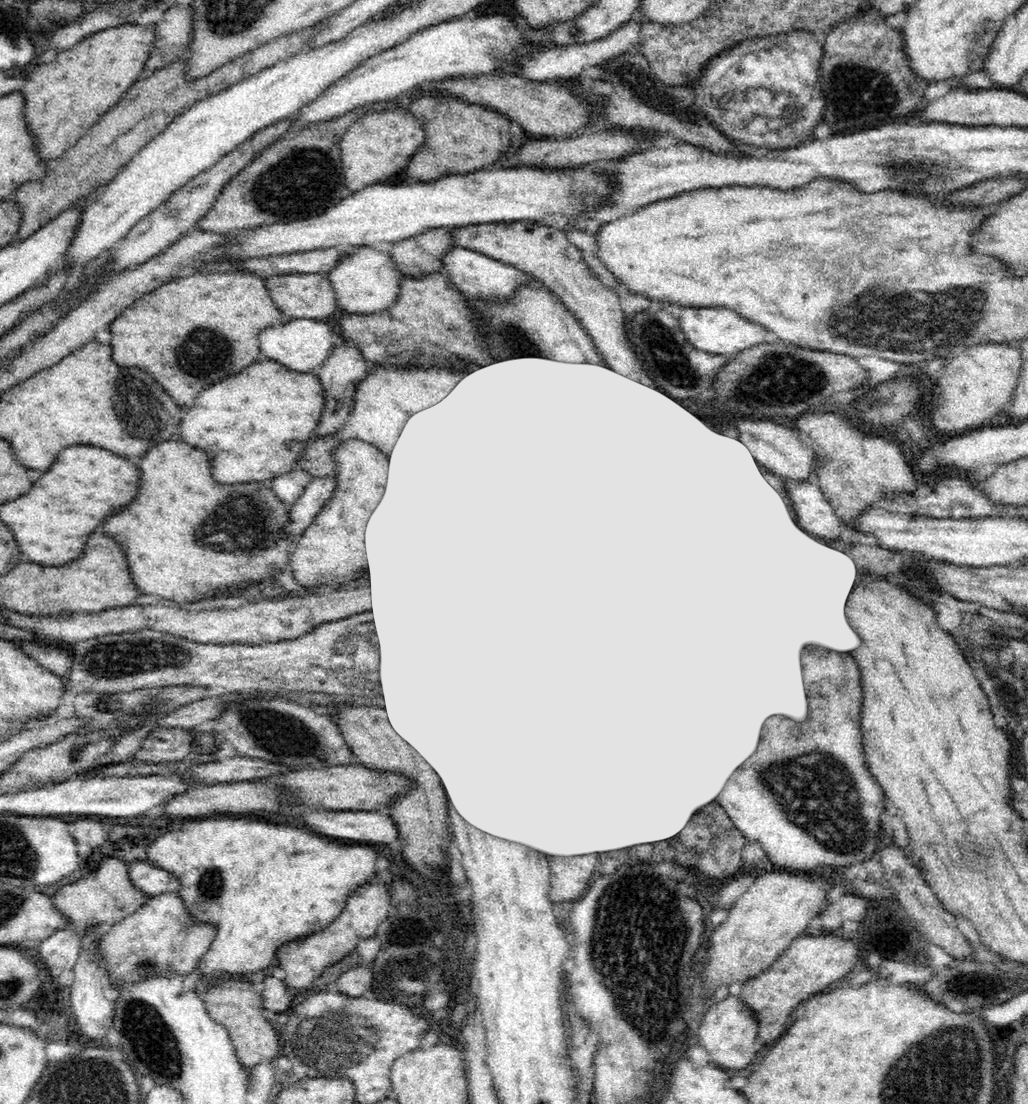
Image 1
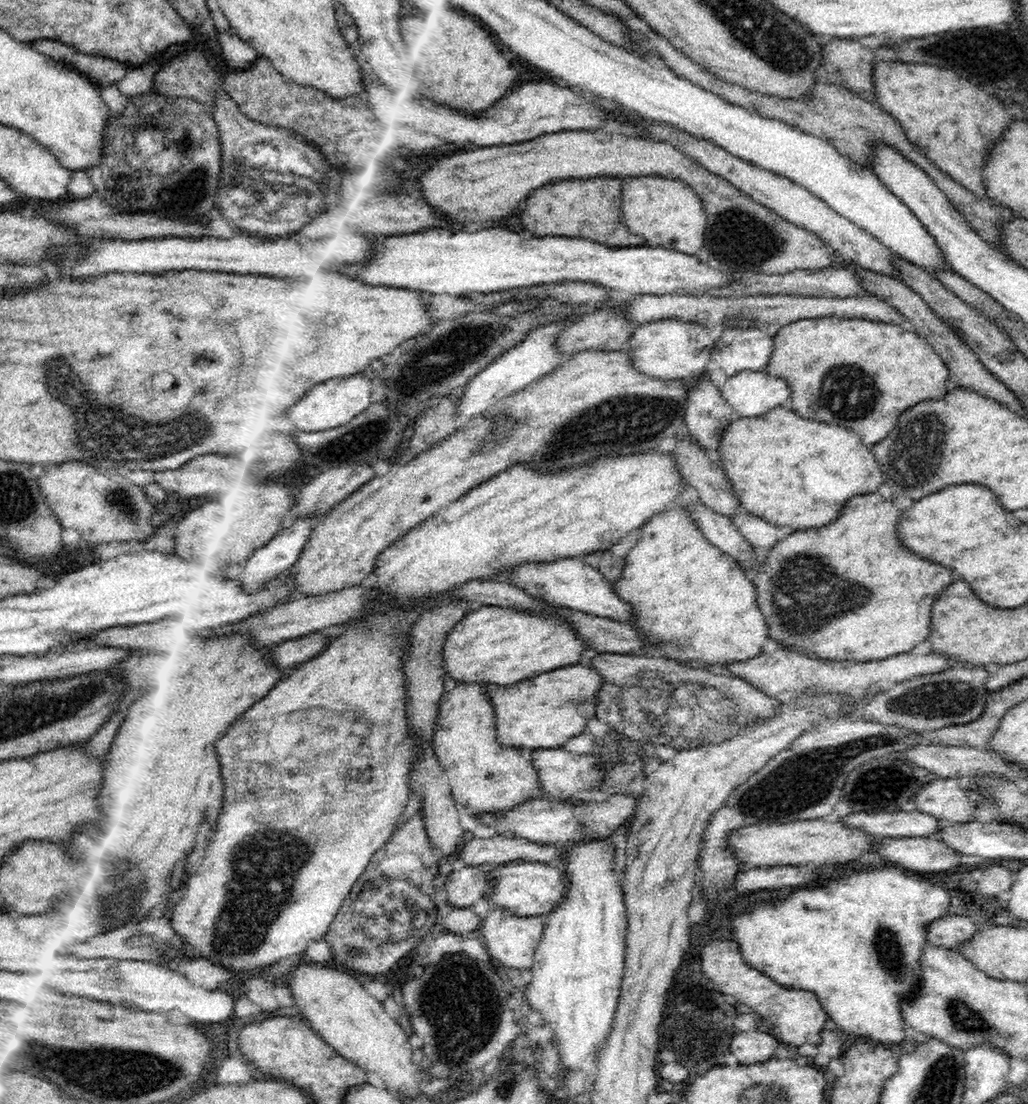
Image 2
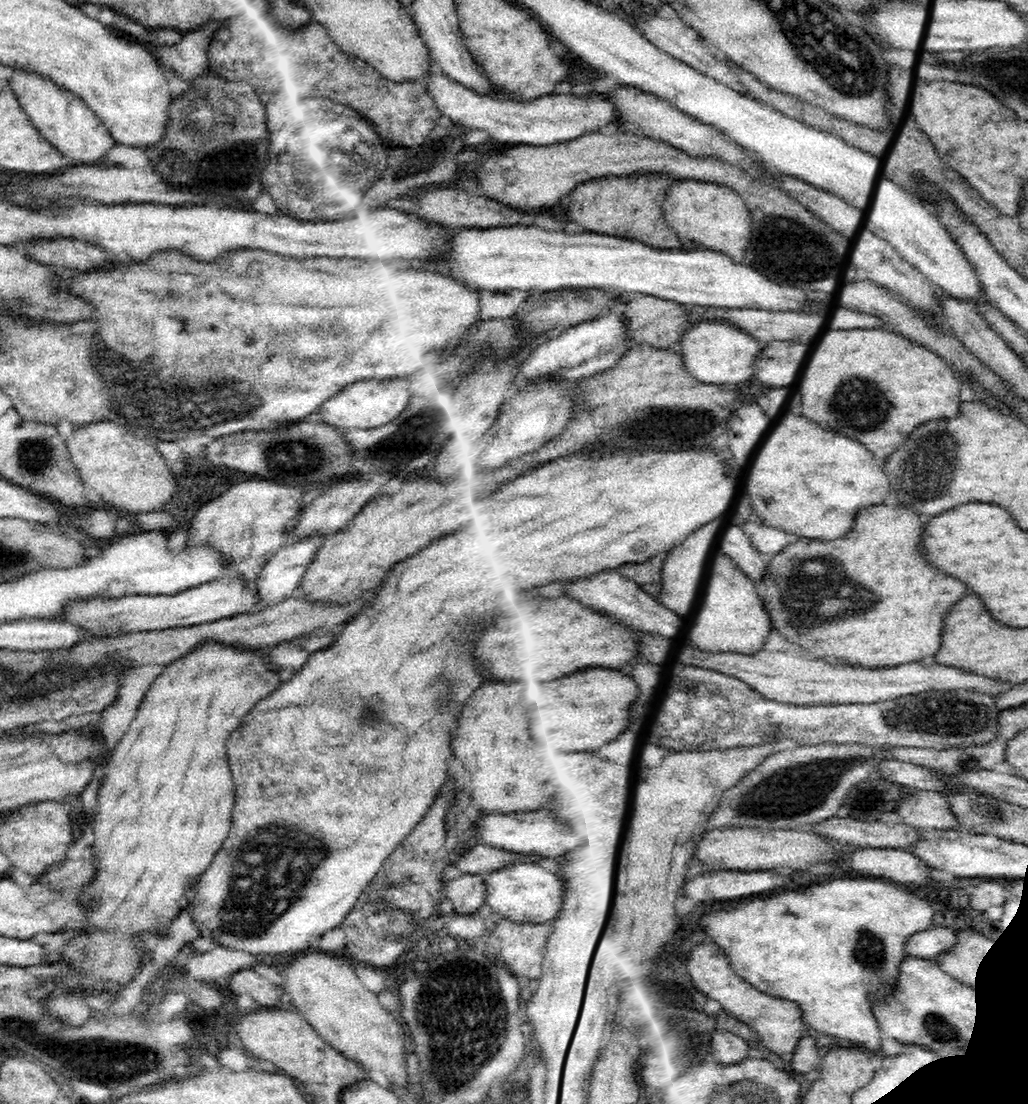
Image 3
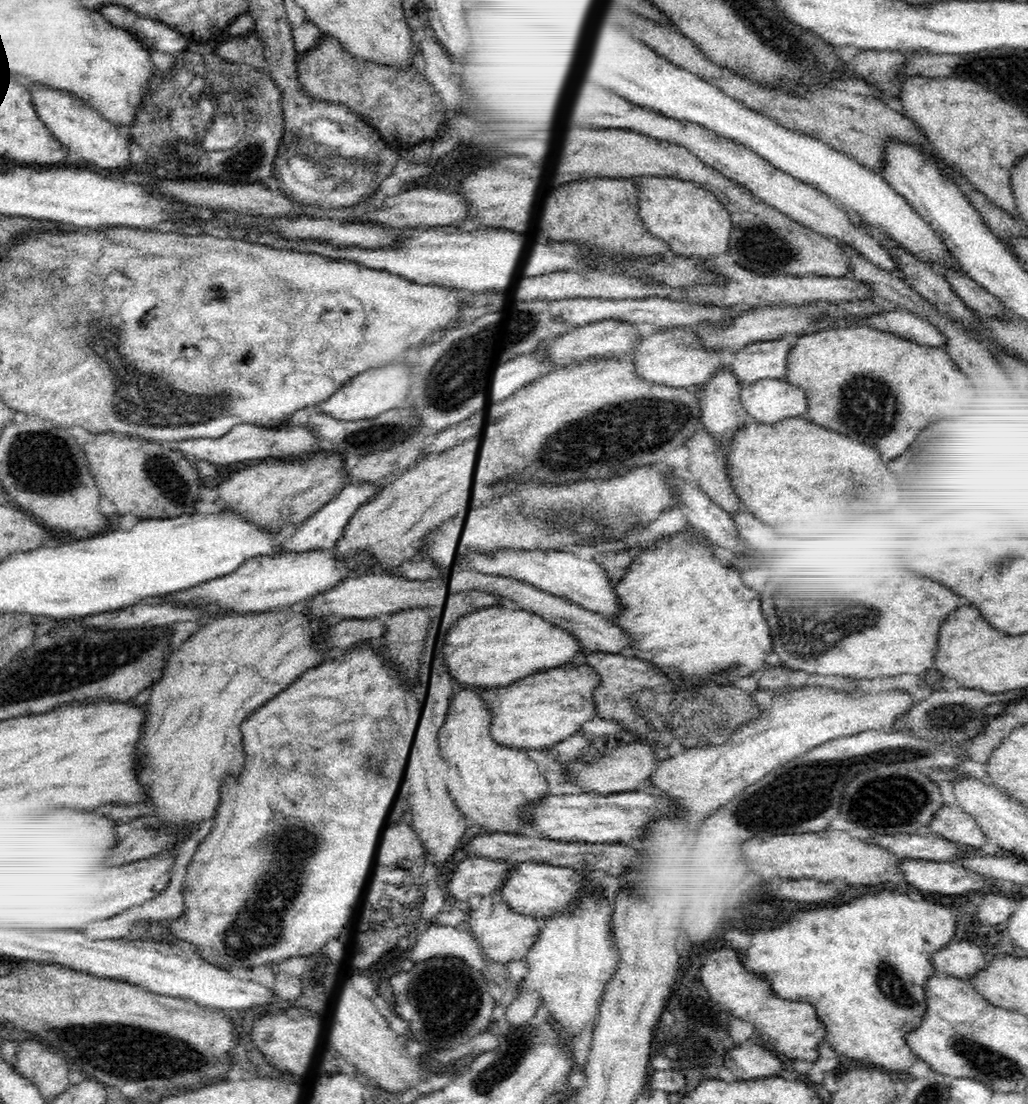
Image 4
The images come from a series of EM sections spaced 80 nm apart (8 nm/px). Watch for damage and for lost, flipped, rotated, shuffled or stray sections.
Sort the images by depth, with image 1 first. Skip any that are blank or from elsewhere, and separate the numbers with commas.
1, 3, 2, 4

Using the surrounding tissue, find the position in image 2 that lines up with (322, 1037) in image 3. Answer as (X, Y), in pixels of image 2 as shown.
(318, 1040)

